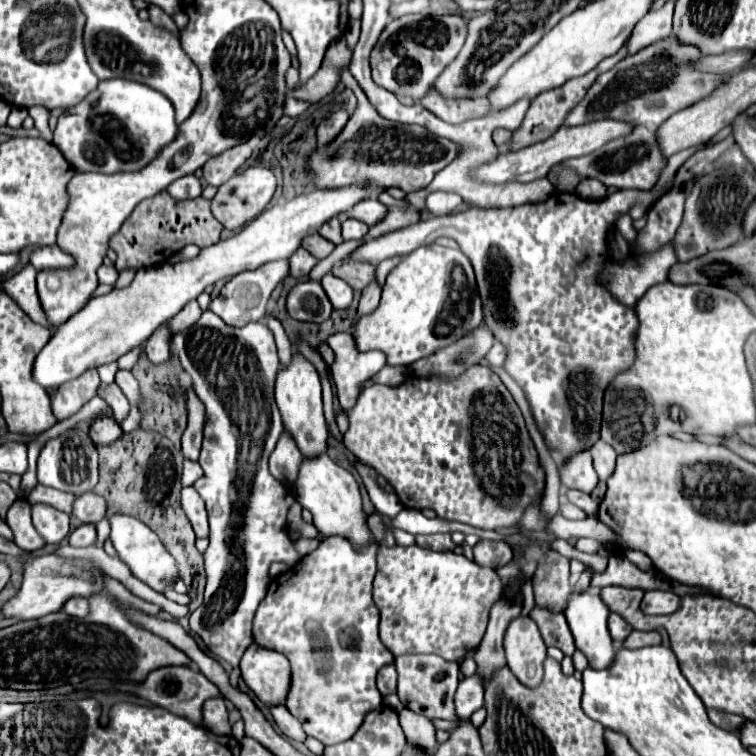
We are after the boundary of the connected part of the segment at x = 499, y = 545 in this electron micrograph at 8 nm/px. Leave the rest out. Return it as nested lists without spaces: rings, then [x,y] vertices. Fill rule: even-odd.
[[[482,540],[474,546],[474,562],[478,566],[488,566],[488,568],[502,568],[508,562],[512,562],[514,554],[512,548],[506,542],[494,542],[494,540]]]

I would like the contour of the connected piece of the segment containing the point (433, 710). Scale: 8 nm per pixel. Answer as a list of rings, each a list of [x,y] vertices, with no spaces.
[[[406,654],[394,660],[398,668],[398,698],[416,714],[430,718],[456,720],[454,714],[454,692],[460,680],[460,668],[456,662],[448,662],[436,654]]]

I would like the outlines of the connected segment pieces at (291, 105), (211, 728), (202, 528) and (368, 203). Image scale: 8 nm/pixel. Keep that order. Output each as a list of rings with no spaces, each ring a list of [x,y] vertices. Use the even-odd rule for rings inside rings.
[[[286,98],[284,102],[284,116],[300,116],[308,108],[308,102],[296,100],[296,98]]]
[[[210,698],[204,702],[204,728],[214,736],[230,736],[228,712],[224,706],[224,698]]]
[[[182,488],[182,508],[188,514],[196,538],[208,538],[208,516],[204,508],[204,500],[196,494],[194,488]]]
[[[366,198],[364,202],[360,202],[352,210],[348,210],[348,214],[340,214],[340,216],[342,218],[356,218],[356,220],[372,226],[386,216],[386,206],[380,204],[376,198]]]

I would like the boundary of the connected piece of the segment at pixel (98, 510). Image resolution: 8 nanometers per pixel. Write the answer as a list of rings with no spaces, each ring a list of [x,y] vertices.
[[[94,492],[82,494],[82,496],[78,496],[76,502],[74,502],[74,512],[72,512],[72,516],[80,518],[82,522],[96,524],[100,518],[106,516],[106,502],[104,502],[104,498],[100,498],[100,496],[94,494]]]

